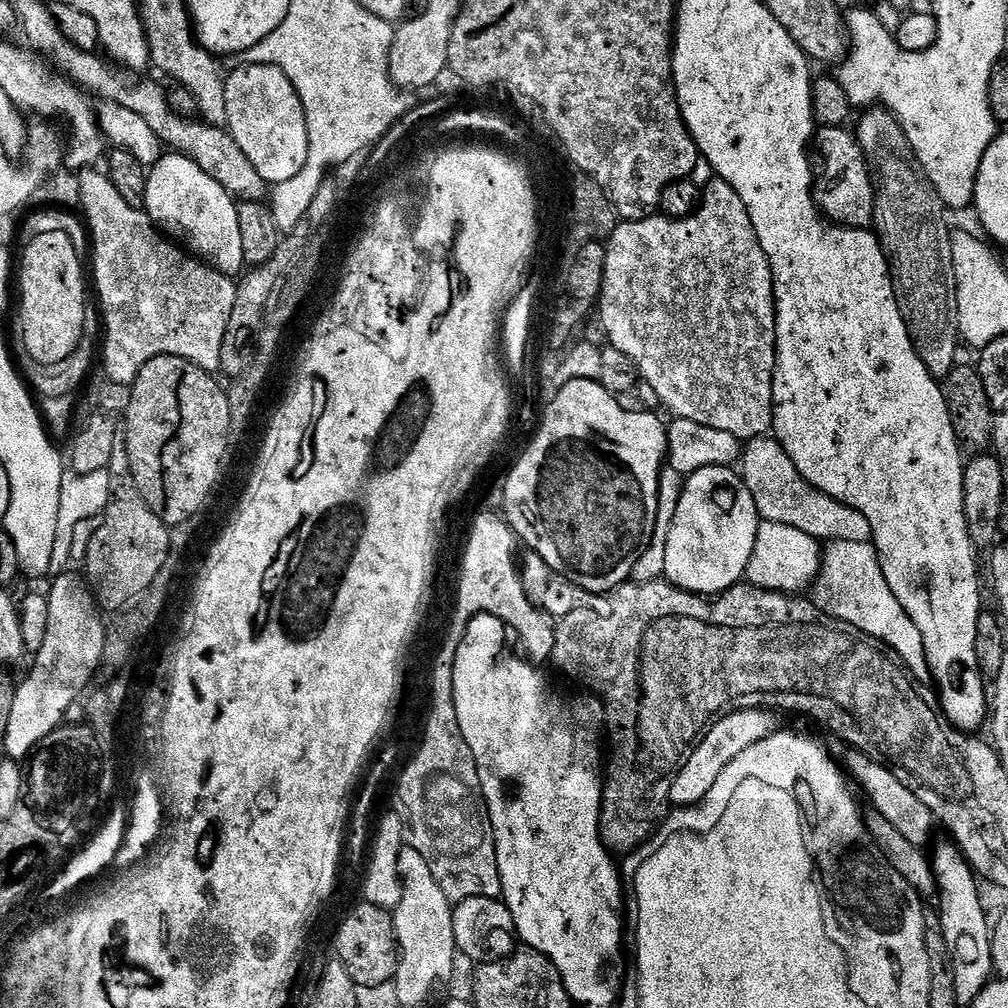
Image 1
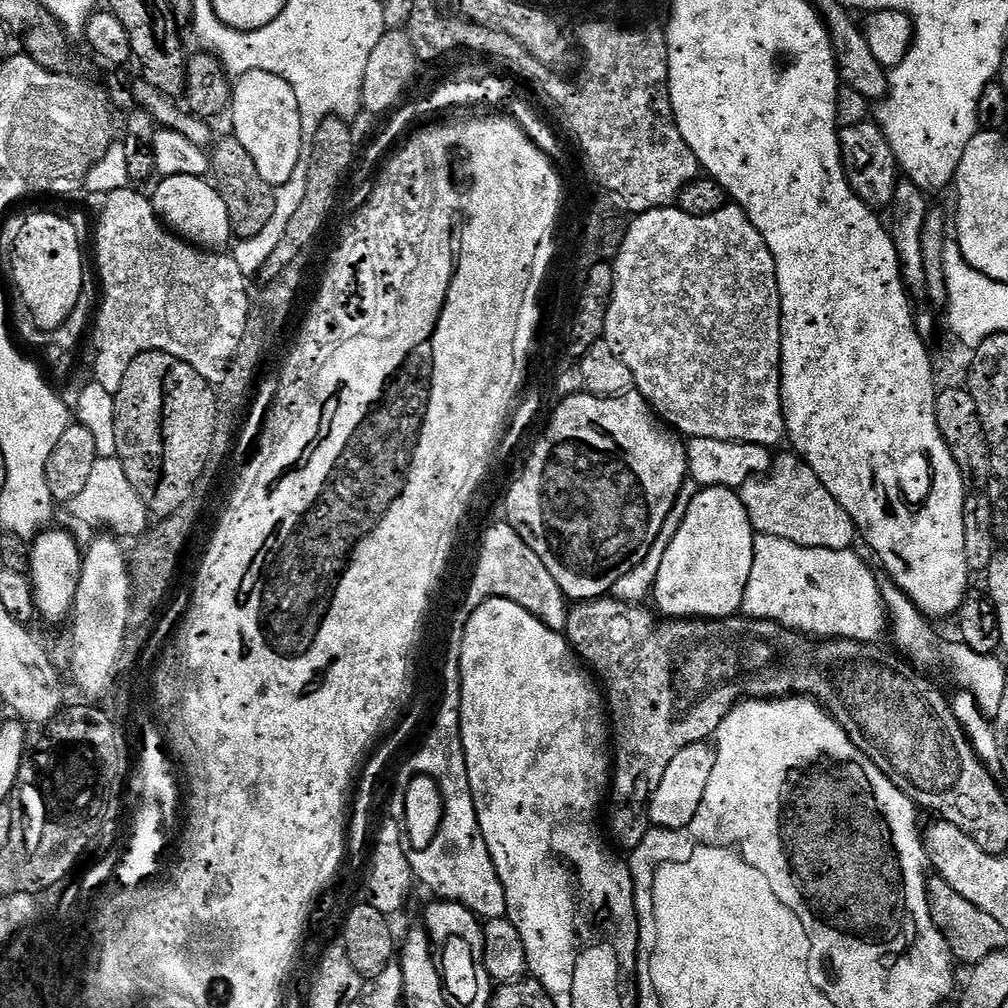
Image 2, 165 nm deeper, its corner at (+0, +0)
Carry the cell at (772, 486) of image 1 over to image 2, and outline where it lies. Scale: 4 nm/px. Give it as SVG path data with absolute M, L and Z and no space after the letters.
M795 454L777 455L763 476L747 480L738 491L755 533L773 535L802 547L821 547L822 550L851 549L858 540L856 524L850 514L842 510L834 494L822 486L818 474Z

